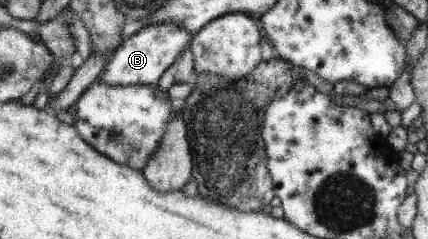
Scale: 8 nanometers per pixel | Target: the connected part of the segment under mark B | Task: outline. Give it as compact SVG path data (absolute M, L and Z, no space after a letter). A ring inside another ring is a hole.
M175 22L146 25L131 34L125 41L121 41L112 51L99 79L105 85L113 86L155 85L165 73L165 68L169 67L177 54L189 44L191 37L191 33L188 33L183 25L179 26Z

